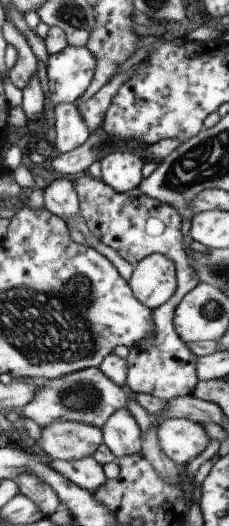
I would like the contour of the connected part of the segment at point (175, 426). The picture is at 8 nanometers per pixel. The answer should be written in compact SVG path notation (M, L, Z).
M186 418L161 420L156 437L162 453L177 464L187 464L199 456L211 440L201 423Z

